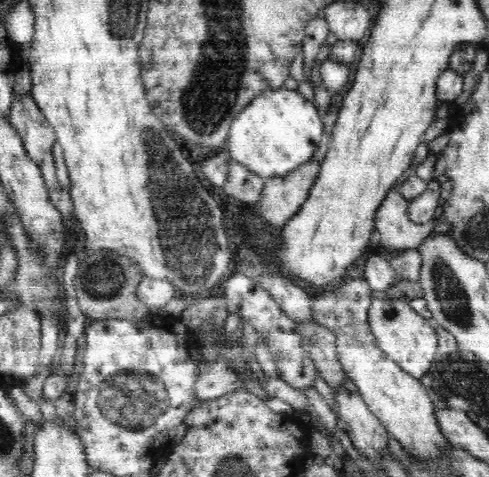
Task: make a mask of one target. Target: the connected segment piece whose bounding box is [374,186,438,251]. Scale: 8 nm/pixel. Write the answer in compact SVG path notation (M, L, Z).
M393 186L377 207L374 216L374 226L378 240L390 250L403 251L416 249L428 237L438 223L434 219L426 224L411 222L408 216L408 206L402 193Z

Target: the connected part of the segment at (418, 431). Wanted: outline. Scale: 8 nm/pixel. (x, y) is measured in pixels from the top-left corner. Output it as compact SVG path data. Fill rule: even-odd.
M342 280L338 288L324 294L314 294L310 309L313 320L334 332L334 348L344 374L354 382L361 397L372 414L386 427L389 436L398 440L413 455L420 459L436 459L441 446L447 440L437 424L434 403L419 379L404 372L397 362L388 357L377 345L371 331L368 310L372 306L373 290L365 280Z

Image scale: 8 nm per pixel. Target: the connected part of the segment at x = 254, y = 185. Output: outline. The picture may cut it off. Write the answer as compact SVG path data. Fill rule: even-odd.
M231 159L226 165L229 167L229 174L223 189L227 196L237 202L258 204L266 188L266 178L247 170L246 167Z

